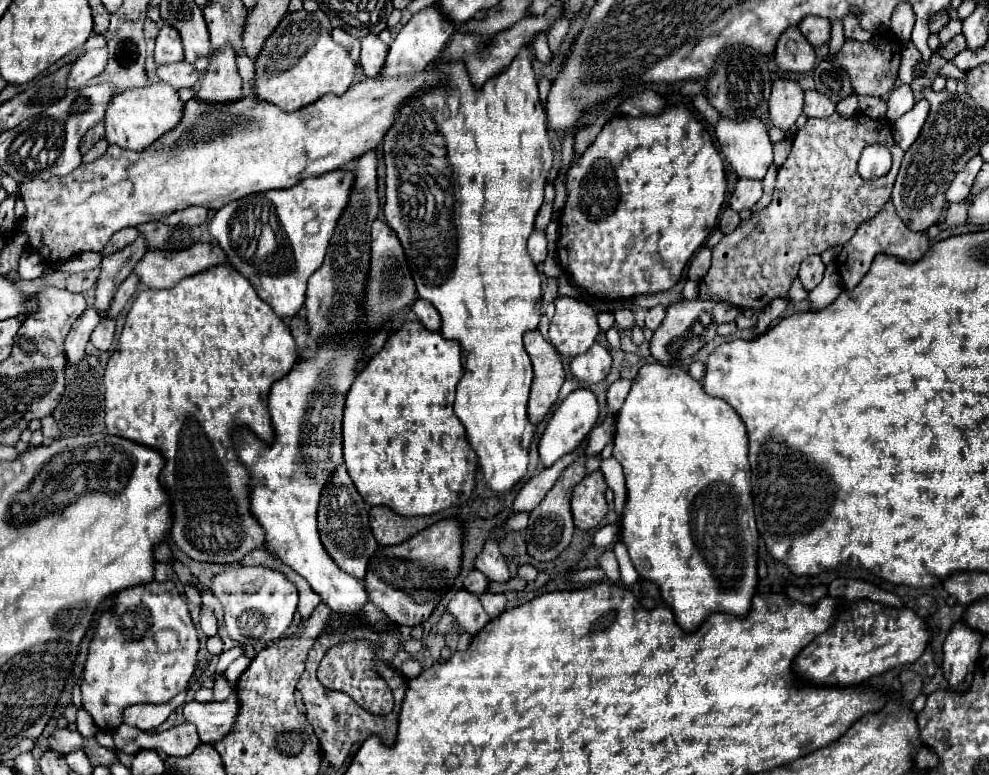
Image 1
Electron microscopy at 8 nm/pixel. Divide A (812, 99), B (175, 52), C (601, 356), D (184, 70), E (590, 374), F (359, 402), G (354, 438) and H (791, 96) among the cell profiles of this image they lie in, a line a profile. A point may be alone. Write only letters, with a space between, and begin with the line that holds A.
A
B
C E
D
F G
H

